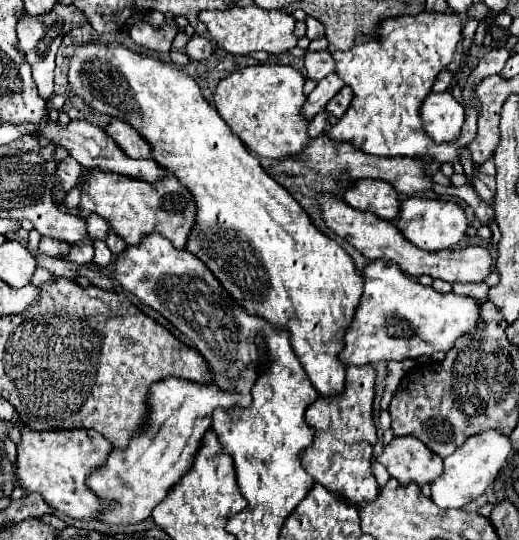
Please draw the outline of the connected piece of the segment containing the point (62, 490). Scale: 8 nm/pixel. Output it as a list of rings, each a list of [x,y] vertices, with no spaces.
[[[28,427],[22,429],[22,439],[18,443],[18,459],[16,467],[16,485],[24,489],[26,495],[40,493],[42,499],[56,511],[90,521],[100,509],[102,501],[84,485],[86,477],[106,461],[112,445],[96,431],[88,429],[72,429],[72,431],[32,431]]]

